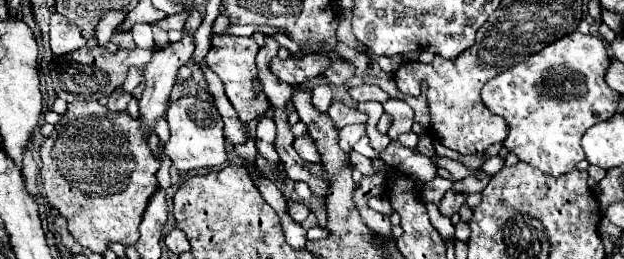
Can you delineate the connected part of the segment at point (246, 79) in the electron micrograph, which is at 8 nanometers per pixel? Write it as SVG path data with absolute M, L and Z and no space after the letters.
M213 36L211 40L211 50L207 52L205 56L205 62L213 68L213 72L221 78L223 86L225 86L225 92L227 92L227 98L231 100L241 124L245 127L246 141L242 144L235 146L235 153L245 159L248 162L252 162L256 158L256 145L255 140L249 134L248 124L251 120L255 120L257 116L265 114L269 110L269 104L267 104L267 98L263 96L263 92L255 94L253 88L251 88L251 80L255 78L257 74L257 66L255 66L255 56L257 56L257 42L253 38L237 38L237 36Z

